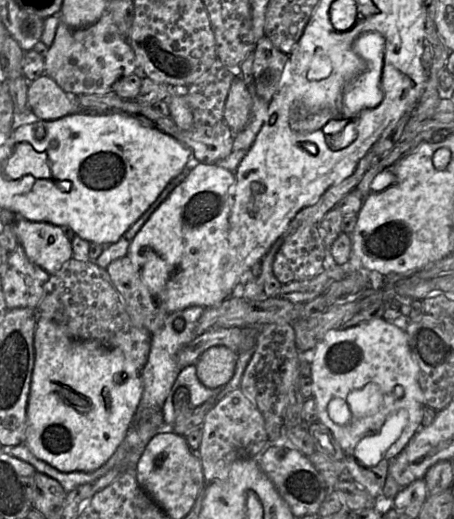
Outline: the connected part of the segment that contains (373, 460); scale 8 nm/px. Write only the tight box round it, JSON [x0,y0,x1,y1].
[311,318,423,500]

